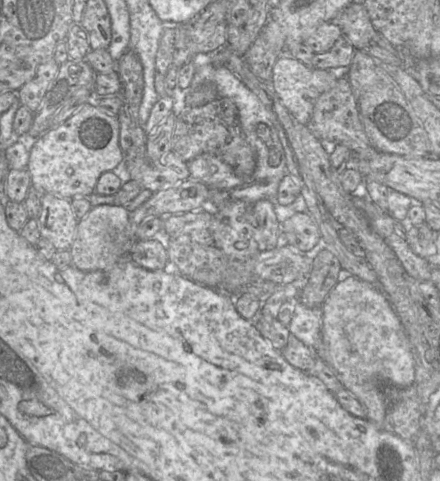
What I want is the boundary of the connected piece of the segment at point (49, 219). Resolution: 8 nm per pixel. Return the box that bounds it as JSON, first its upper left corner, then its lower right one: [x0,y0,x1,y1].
[37,194,79,251]

